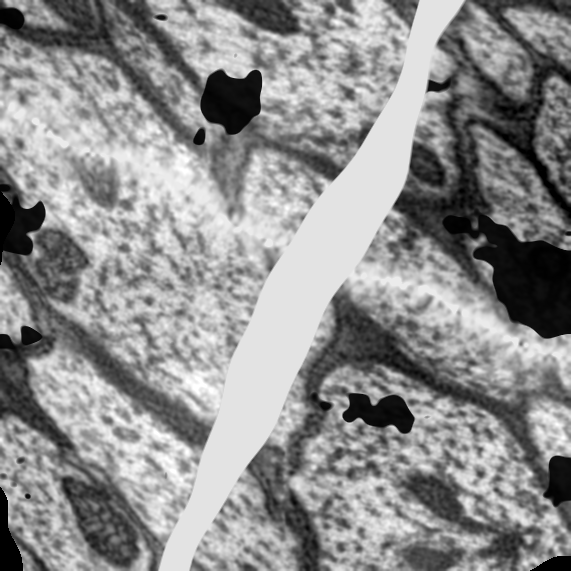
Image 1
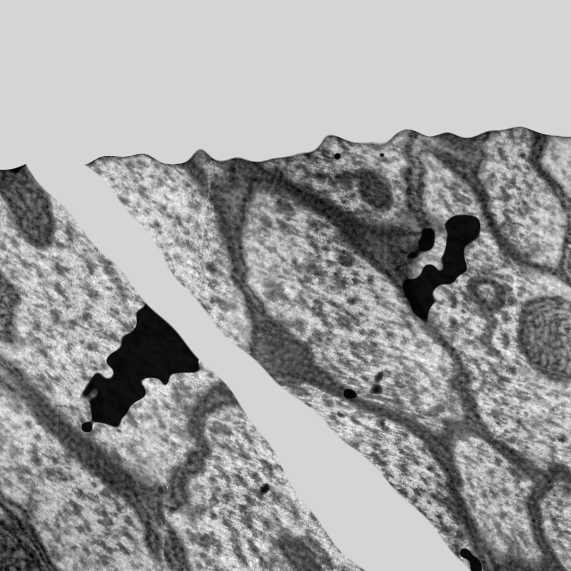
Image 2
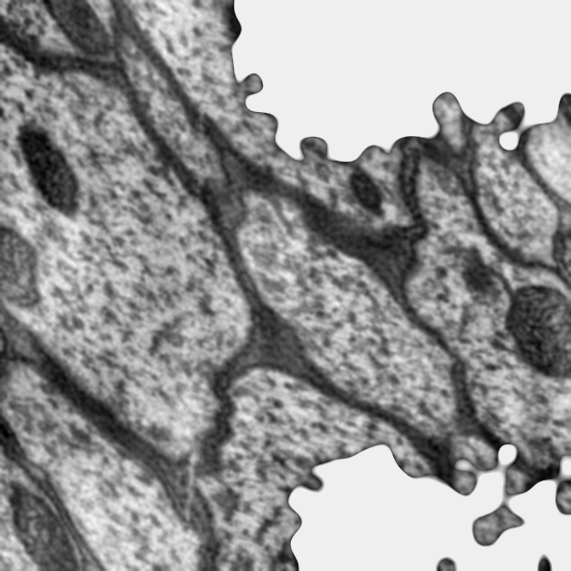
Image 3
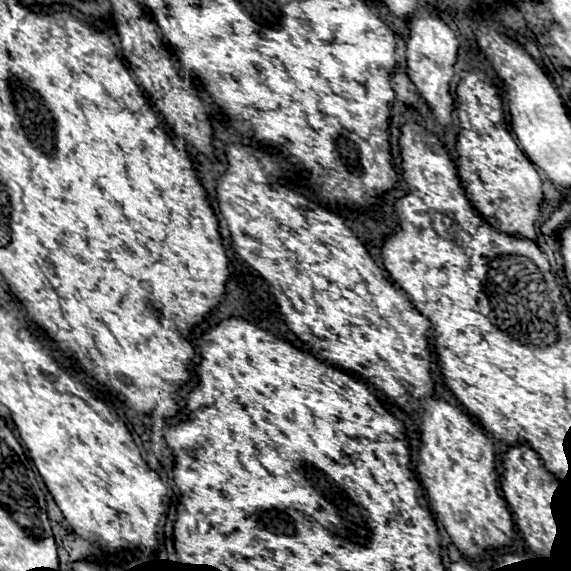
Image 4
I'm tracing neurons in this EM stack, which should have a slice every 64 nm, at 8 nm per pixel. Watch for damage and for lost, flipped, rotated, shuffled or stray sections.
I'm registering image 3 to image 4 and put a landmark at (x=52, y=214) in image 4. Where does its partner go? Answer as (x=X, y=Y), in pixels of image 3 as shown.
(x=74, y=273)

